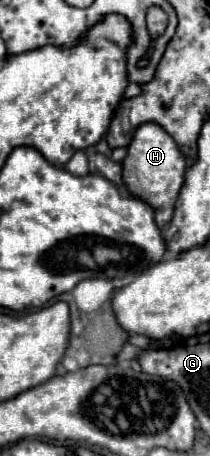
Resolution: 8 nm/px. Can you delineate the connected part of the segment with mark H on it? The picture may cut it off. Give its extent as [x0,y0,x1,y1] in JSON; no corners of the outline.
[122,122,186,228]

